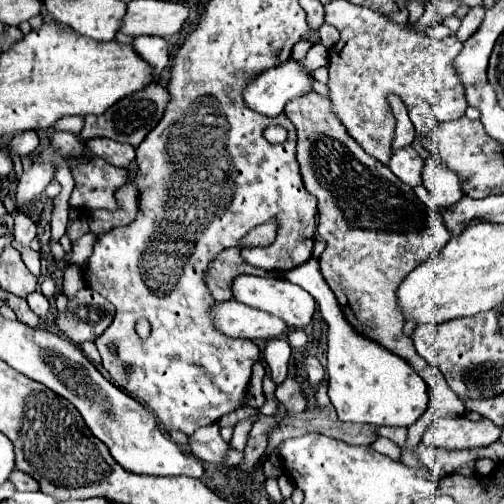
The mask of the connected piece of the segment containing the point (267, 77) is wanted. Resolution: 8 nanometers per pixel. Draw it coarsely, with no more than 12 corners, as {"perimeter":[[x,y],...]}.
{"perimeter":[[300,60],[262,72],[244,90],[248,108],[276,116],[312,92]]}

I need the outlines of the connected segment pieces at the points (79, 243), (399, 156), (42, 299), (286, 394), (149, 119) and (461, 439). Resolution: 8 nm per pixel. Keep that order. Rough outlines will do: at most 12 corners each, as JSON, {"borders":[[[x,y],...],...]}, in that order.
{"borders":[[[88,232],[72,244],[72,262],[84,270],[96,236]],[[412,148],[394,150],[388,168],[408,186],[420,184],[424,158]],[[42,292],[26,298],[28,306],[44,318],[50,310],[50,302]],[[296,378],[276,388],[288,416],[304,412],[306,398]],[[160,84],[88,114],[82,138],[134,148],[160,122],[168,92]],[[436,418],[426,446],[466,450],[490,446],[500,428],[488,418]]]}

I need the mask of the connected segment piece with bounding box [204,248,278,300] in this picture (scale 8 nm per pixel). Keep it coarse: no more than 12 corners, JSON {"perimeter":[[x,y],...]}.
{"perimeter":[[238,248],[222,250],[206,270],[212,298],[230,300],[238,274],[268,278],[276,272],[244,262]]}

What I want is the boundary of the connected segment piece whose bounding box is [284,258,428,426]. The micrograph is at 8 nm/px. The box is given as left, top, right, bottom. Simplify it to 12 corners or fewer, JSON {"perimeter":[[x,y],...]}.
{"perimeter":[[318,260],[288,270],[328,324],[328,396],[342,422],[412,426],[420,374],[360,336]]}

